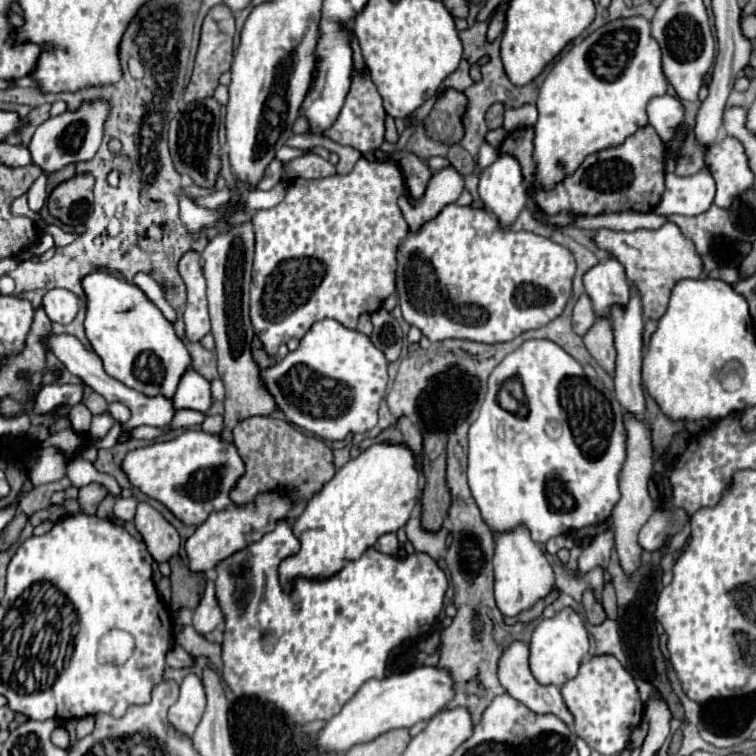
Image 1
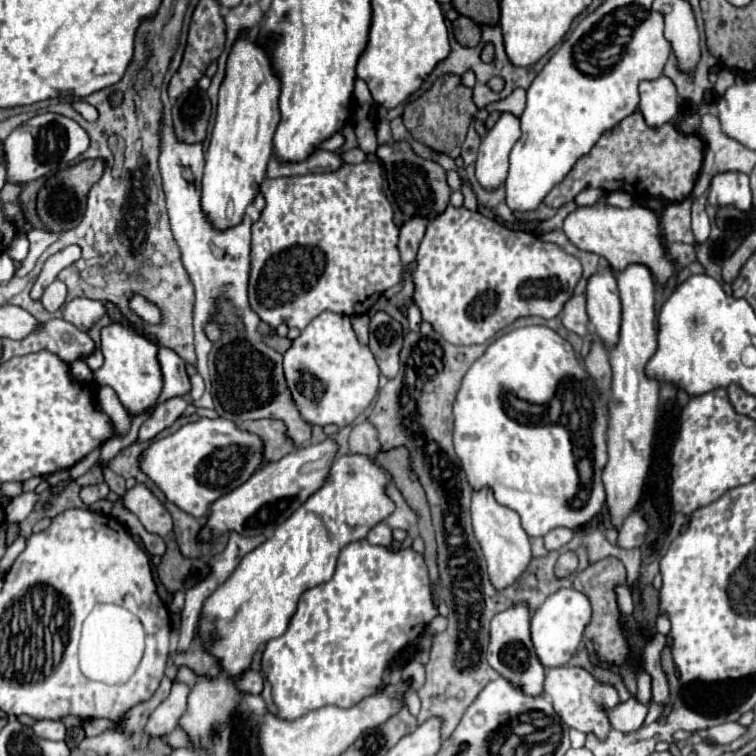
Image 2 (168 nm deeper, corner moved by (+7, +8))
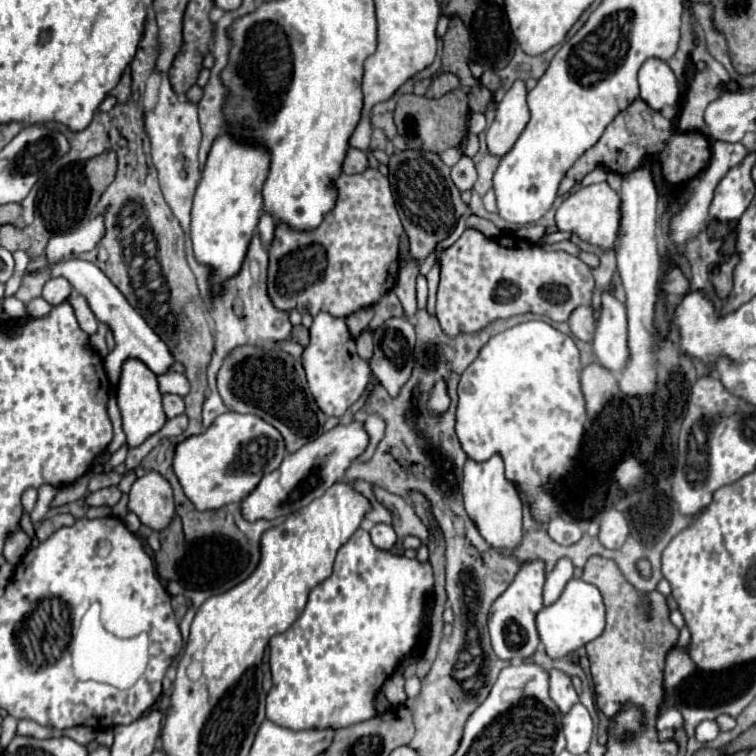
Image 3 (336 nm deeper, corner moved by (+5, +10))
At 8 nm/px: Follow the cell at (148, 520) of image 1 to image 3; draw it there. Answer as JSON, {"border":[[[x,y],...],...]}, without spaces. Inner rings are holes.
{"border":[[[146,472],[132,484],[128,510],[152,530],[164,530],[174,518],[174,498],[168,480],[164,480],[158,472]]]}

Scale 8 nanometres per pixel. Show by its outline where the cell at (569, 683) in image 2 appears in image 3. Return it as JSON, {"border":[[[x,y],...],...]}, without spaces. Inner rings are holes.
{"border":[[[550,670],[550,698],[558,704],[562,714],[566,714],[578,702],[572,680],[562,670]]]}

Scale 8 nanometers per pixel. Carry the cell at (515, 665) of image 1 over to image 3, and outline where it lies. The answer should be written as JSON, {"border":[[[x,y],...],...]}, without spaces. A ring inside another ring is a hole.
{"border":[[[528,562],[520,568],[518,576],[510,584],[510,588],[492,604],[490,614],[488,614],[488,630],[492,638],[492,648],[494,654],[500,660],[508,662],[524,662],[534,656],[540,638],[536,632],[536,614],[542,608],[542,586],[544,586],[544,564],[538,562]]]}

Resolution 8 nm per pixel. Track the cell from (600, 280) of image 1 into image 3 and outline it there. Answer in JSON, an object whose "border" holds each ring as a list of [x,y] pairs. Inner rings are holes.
{"border":[[[602,292],[600,320],[594,332],[596,360],[614,374],[620,374],[628,356],[626,332],[626,306],[612,292]]]}

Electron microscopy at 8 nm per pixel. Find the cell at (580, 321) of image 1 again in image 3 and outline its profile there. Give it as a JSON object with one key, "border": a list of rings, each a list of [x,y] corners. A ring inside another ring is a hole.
{"border":[[[578,306],[574,308],[574,312],[568,318],[570,330],[576,338],[590,342],[594,336],[594,318],[592,318],[592,310],[588,306]]]}

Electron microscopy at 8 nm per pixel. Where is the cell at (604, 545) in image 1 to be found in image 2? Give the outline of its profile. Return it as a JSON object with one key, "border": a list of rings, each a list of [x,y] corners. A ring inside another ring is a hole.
{"border":[[[562,552],[560,558],[556,560],[554,574],[556,574],[556,578],[568,578],[568,576],[572,576],[572,572],[576,570],[576,566],[578,566],[578,556],[576,556],[576,552]]]}

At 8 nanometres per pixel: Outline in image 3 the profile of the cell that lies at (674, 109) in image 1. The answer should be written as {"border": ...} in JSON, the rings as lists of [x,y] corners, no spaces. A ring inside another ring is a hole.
{"border":[[[646,60],[638,72],[640,98],[656,112],[678,102],[678,82],[674,72],[662,60]]]}

